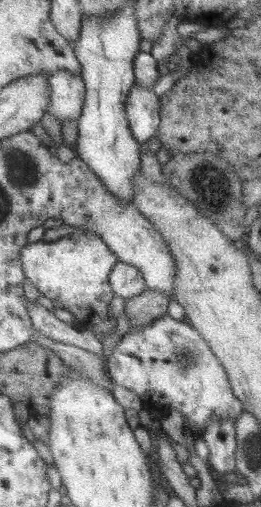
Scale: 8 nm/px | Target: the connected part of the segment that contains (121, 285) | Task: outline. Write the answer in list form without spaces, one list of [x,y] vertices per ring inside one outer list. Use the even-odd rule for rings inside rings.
[[[120,262],[113,271],[111,282],[116,295],[128,300],[136,299],[143,292],[150,290],[143,271],[125,262]]]

